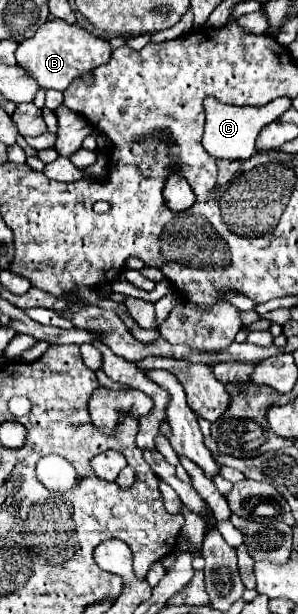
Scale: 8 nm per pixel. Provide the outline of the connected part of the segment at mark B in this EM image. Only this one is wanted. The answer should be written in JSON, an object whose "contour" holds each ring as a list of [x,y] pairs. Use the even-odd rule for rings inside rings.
{"contour":[[[60,19],[46,21],[32,39],[22,41],[16,49],[18,65],[44,89],[64,91],[82,73],[94,71],[98,65],[110,61],[110,43],[88,33],[80,25],[70,25]]]}

